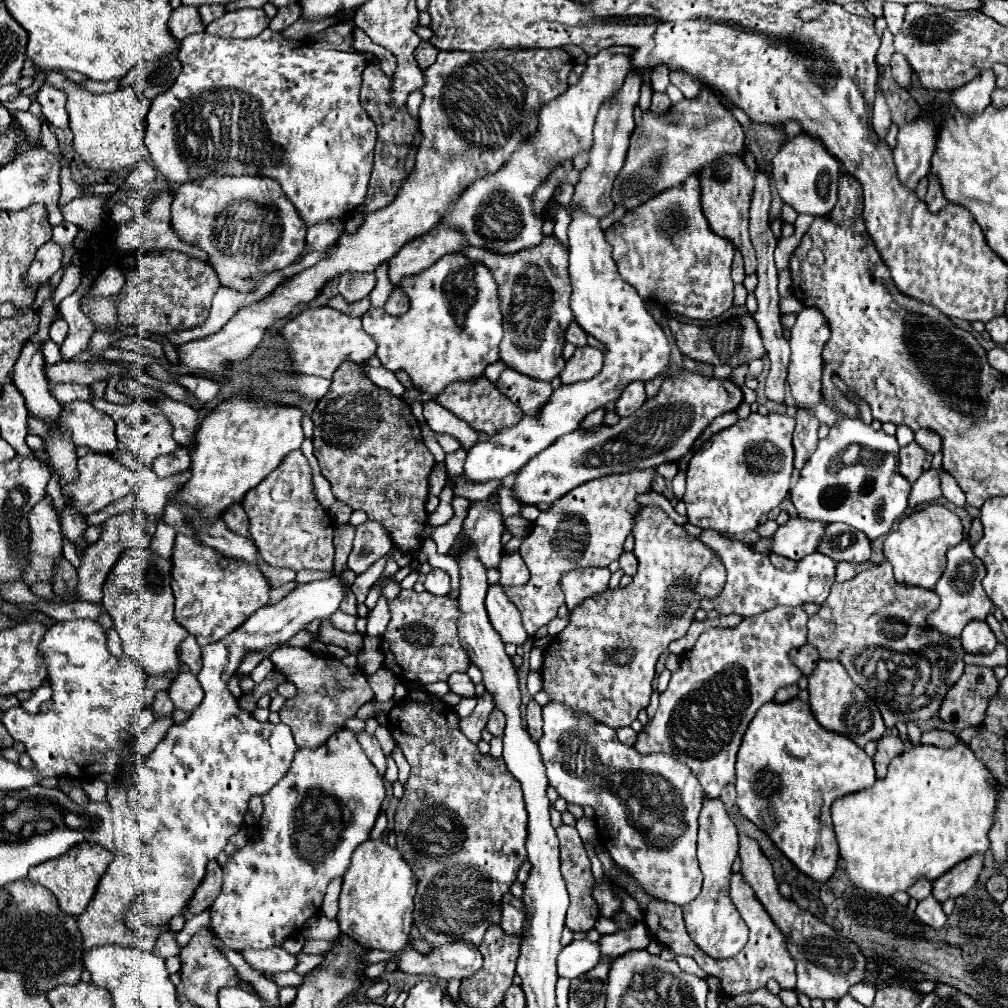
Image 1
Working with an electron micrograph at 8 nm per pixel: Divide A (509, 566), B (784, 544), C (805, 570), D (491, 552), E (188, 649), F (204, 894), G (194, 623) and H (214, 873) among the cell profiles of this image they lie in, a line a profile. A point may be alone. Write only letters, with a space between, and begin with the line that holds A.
A
B
C
D
E
F H
G

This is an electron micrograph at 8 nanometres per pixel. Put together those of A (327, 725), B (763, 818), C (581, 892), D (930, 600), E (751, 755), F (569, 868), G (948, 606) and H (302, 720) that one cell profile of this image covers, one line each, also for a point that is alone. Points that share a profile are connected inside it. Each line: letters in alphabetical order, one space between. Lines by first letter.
A H
B E
C F
D
G

